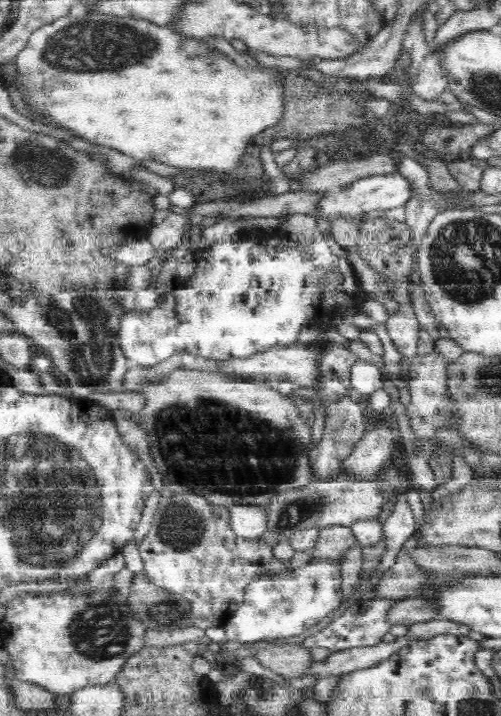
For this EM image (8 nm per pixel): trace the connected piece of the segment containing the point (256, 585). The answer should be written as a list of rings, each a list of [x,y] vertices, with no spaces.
[[[331,556],[312,557],[296,569],[290,567],[289,561],[285,562],[278,574],[256,574],[246,584],[242,604],[223,626],[228,641],[248,644],[300,636],[340,607],[343,602],[340,559]]]

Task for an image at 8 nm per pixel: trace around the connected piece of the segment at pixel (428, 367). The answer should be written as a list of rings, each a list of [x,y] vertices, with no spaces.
[[[434,347],[433,352],[416,355],[409,366],[412,384],[410,384],[410,404],[406,406],[412,429],[424,441],[434,438],[438,430],[448,430],[459,434],[462,415],[460,405],[450,393],[449,366],[454,362]]]

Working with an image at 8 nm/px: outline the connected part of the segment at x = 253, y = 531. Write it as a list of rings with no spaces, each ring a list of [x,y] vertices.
[[[235,504],[231,506],[232,527],[236,535],[259,539],[268,532],[268,513],[264,504]]]

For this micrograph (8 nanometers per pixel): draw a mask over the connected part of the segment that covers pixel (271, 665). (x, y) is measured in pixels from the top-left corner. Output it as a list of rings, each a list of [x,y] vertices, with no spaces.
[[[288,643],[279,647],[273,644],[263,646],[255,656],[266,669],[286,680],[308,674],[315,662],[309,648]]]

